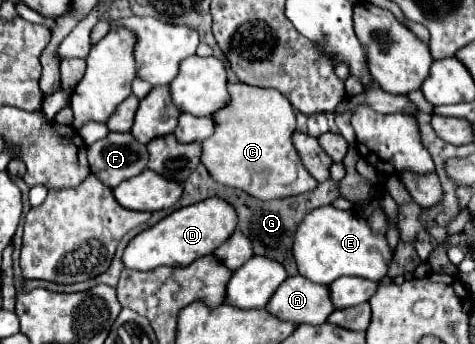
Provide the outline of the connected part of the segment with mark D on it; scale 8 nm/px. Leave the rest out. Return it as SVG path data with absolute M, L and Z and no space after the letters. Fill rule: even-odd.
M210 197L204 199L200 205L188 205L184 209L178 209L160 219L154 227L138 233L124 249L122 263L126 269L136 271L152 271L160 265L184 267L196 261L198 257L210 255L234 233L234 229L236 229L236 211L232 211L232 207L226 205L222 199Z

